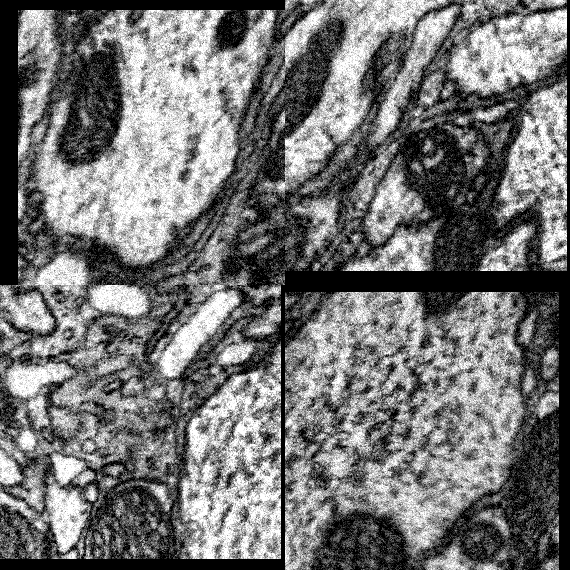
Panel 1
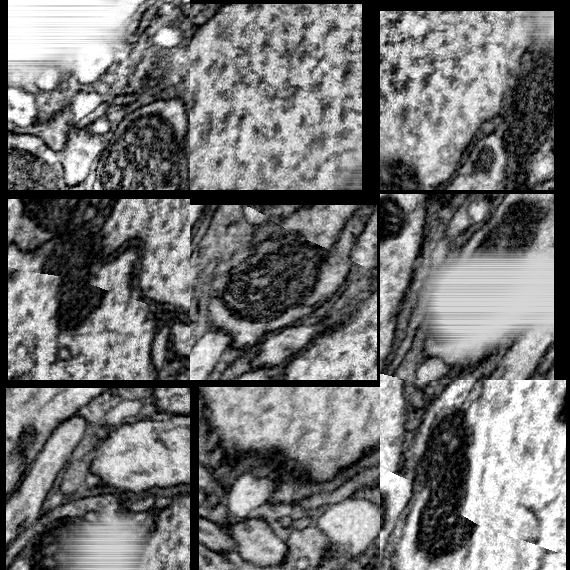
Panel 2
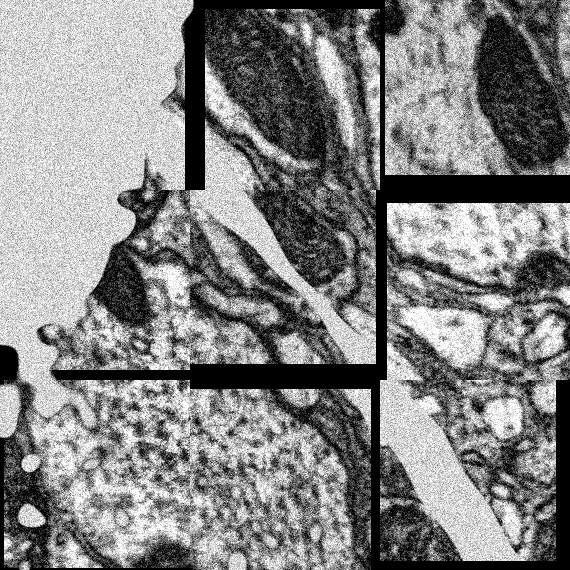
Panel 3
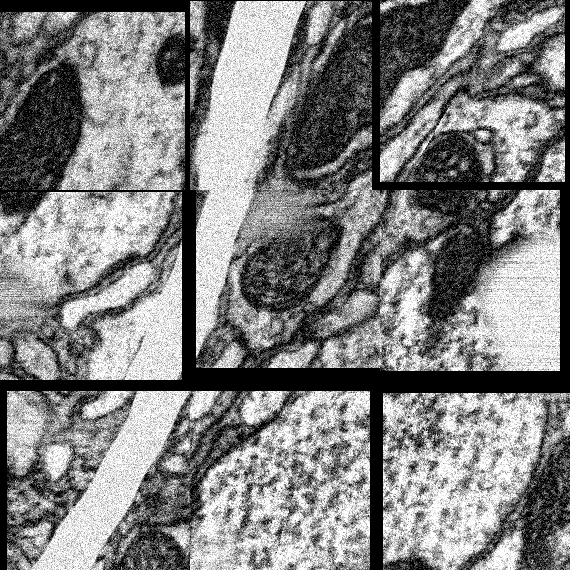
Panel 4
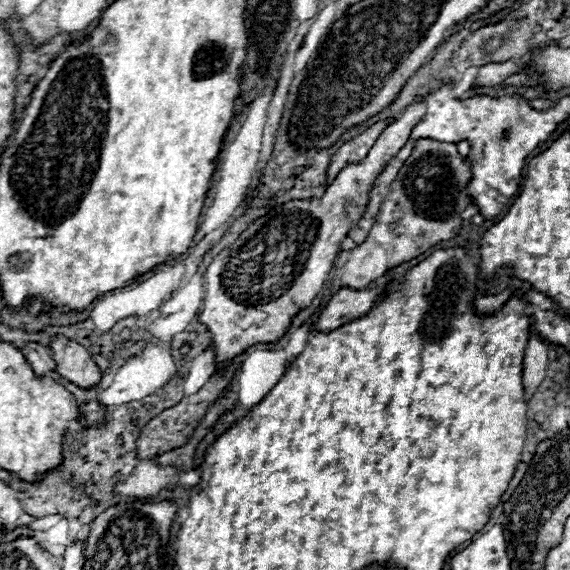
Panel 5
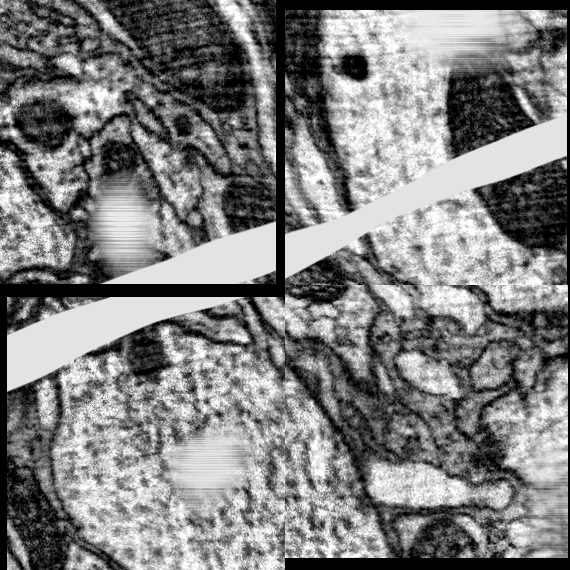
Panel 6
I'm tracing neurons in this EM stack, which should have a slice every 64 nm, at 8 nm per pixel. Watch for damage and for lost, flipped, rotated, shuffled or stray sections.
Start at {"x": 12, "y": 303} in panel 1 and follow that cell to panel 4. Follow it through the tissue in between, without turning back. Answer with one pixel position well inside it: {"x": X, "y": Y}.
{"x": 36, "y": 357}

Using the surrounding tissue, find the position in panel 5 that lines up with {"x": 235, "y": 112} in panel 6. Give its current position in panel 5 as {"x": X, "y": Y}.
{"x": 307, "y": 139}

